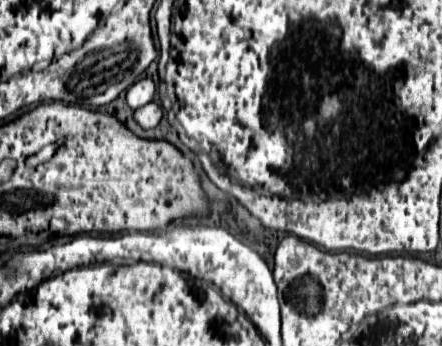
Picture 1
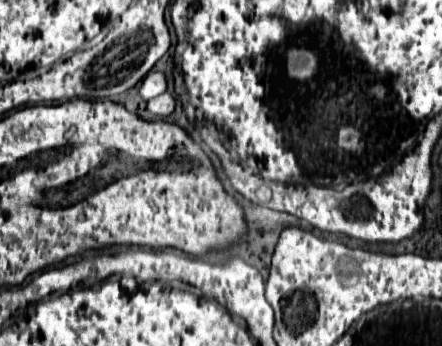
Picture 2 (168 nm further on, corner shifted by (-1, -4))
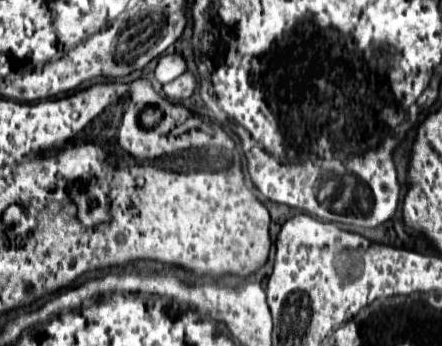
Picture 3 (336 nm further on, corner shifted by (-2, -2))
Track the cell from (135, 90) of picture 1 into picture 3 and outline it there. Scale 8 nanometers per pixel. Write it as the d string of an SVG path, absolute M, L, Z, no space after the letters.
M179 54L161 56L159 64L155 68L155 80L159 84L169 84L171 80L179 78L185 72L185 60Z

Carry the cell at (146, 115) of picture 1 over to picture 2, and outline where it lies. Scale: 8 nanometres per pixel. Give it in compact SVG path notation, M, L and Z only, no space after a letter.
M164 92L164 94L160 94L148 102L148 110L158 118L170 116L174 112L174 106L176 106L176 100L170 92Z

